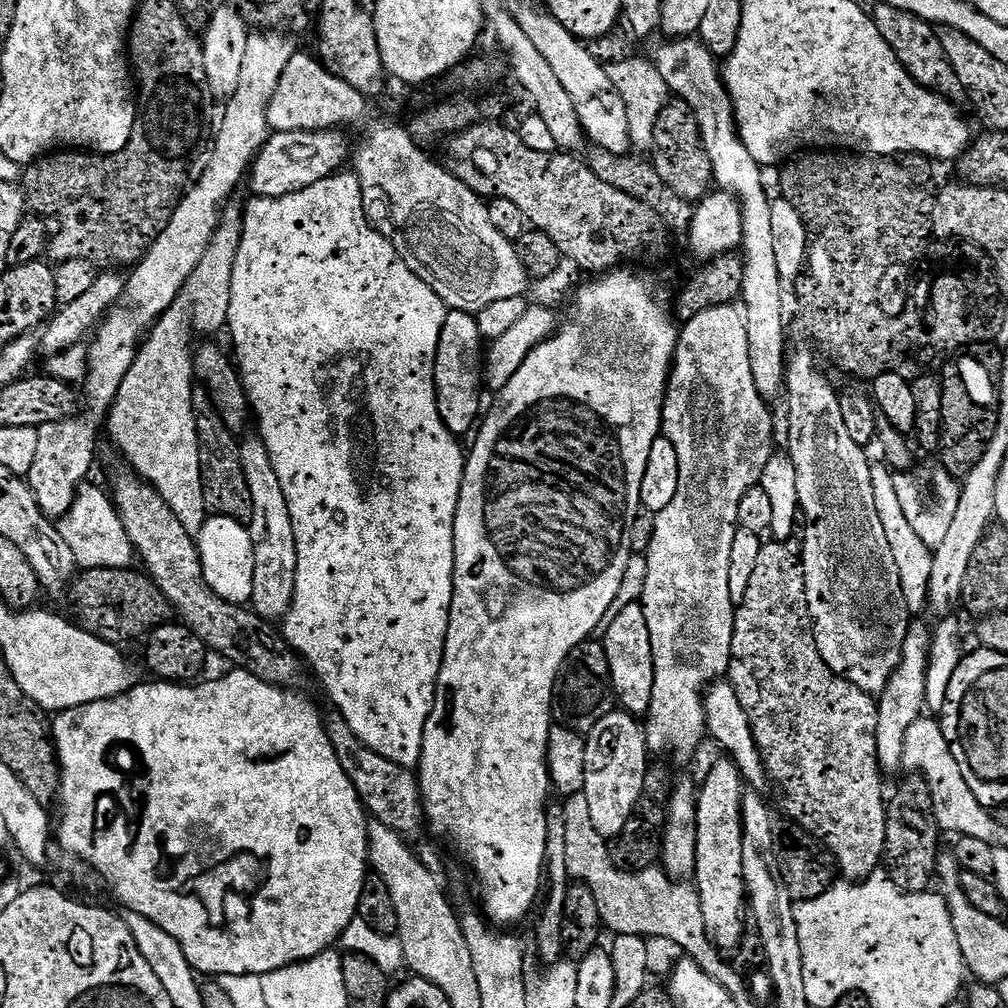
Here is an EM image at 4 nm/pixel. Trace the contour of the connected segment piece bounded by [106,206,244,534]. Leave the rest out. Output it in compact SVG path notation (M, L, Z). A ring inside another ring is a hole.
M233 206L225 207L221 217L220 217L220 224L216 227L216 233L214 234L212 241L208 246L206 246L206 252L202 254L202 262L198 262L198 266L194 266L194 272L190 274L190 278L186 278L186 282L182 286L182 290L176 297L174 298L174 302L170 306L170 310L166 310L162 315L160 316L160 319L156 321L155 324L152 325L150 331L147 333L146 339L141 343L140 350L137 352L136 357L134 358L134 366L130 366L130 374L126 374L126 378L122 382L122 386L118 390L118 394L116 395L115 402L112 403L112 411L108 413L106 417L106 429L108 428L108 432L110 435L112 435L112 440L114 443L116 443L116 448L118 451L121 452L122 455L124 455L124 460L129 469L135 475L139 476L140 479L145 480L147 484L150 485L151 488L156 488L158 494L162 497L162 499L166 502L166 506L170 506L170 510L174 510L174 514L178 516L178 522L182 522L182 526L186 528L188 533L190 534L196 534L199 533L199 530L201 526L204 525L205 519L206 519L206 509L204 507L204 491L202 490L202 474L200 473L200 447L198 446L198 434L196 433L196 417L197 413L193 412L192 410L192 394L194 391L194 375L193 375L193 355L194 355L194 343L192 344L192 339L195 338L196 332L198 335L202 336L200 338L208 338L212 335L211 332L216 332L219 330L219 328L223 329L225 325L227 325L228 322L228 315L230 314L230 278L232 277L232 274L234 272L234 258L238 256L238 246L240 245L240 235L242 234L242 230L244 229L244 218L241 212L241 209L238 207L232 208Z

